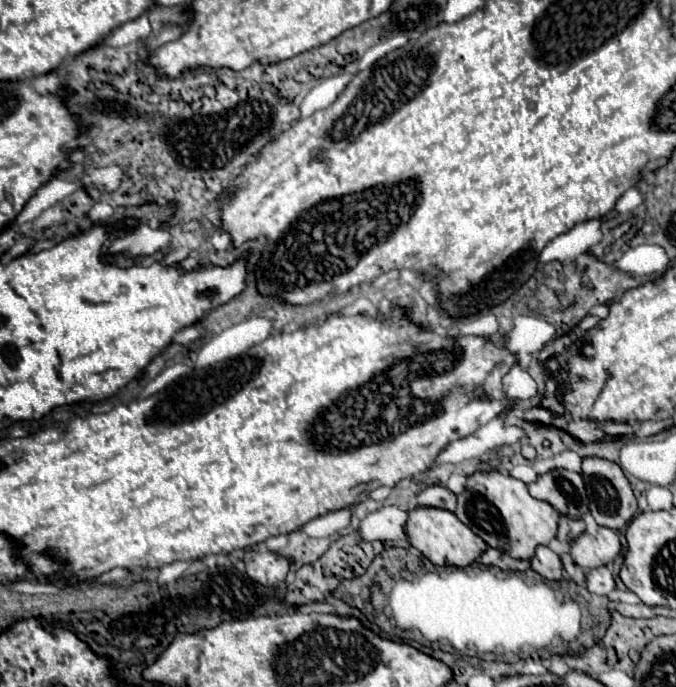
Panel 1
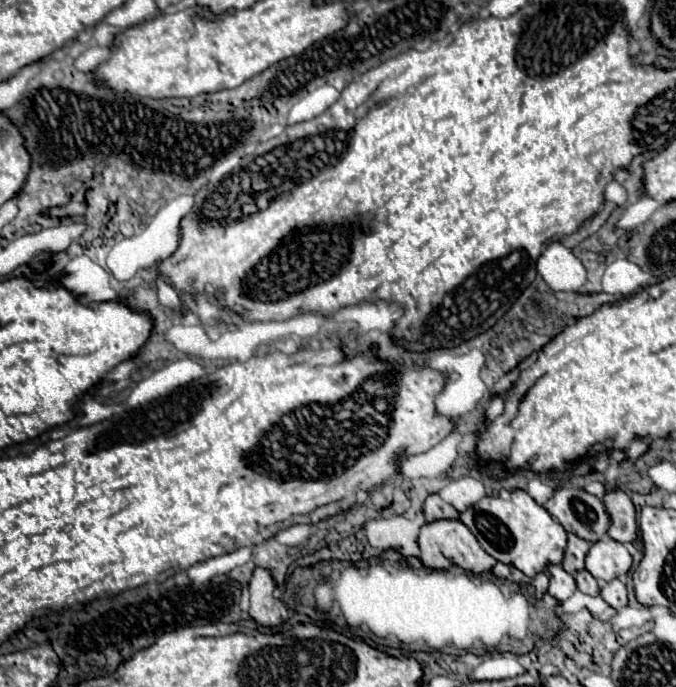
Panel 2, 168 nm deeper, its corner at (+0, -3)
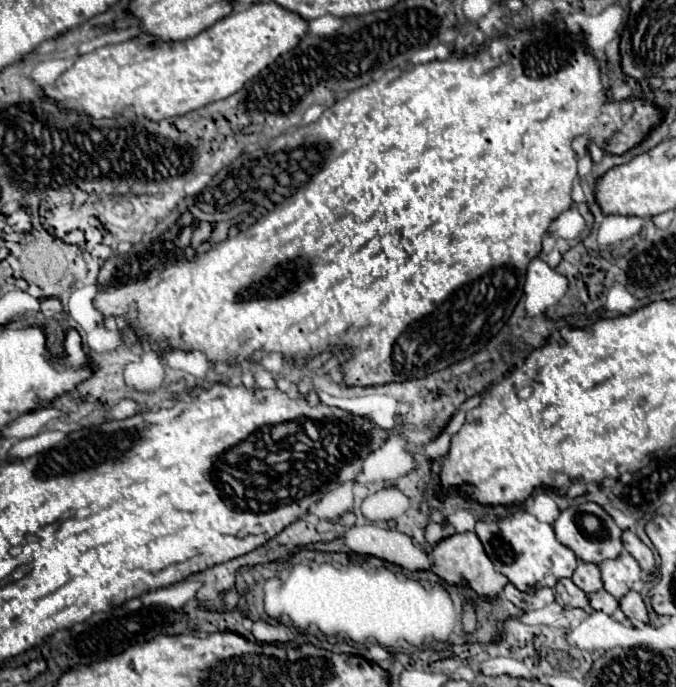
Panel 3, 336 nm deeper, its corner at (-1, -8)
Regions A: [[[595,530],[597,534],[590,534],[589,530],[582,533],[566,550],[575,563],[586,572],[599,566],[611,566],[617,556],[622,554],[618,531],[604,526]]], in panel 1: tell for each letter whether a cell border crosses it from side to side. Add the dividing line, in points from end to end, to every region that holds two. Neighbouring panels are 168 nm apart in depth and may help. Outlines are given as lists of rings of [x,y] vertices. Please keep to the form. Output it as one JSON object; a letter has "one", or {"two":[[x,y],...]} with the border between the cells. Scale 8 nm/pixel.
{"A":"one"}

